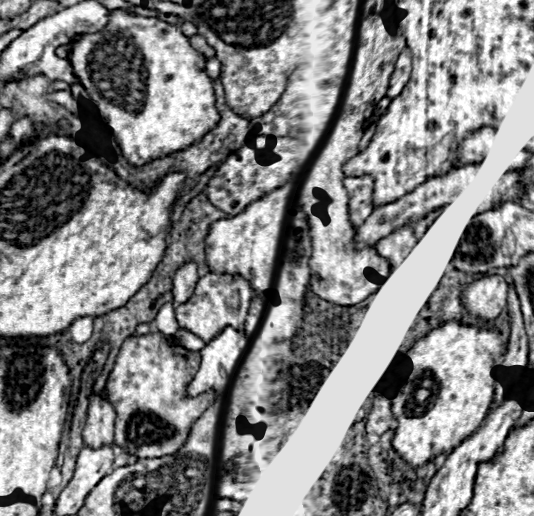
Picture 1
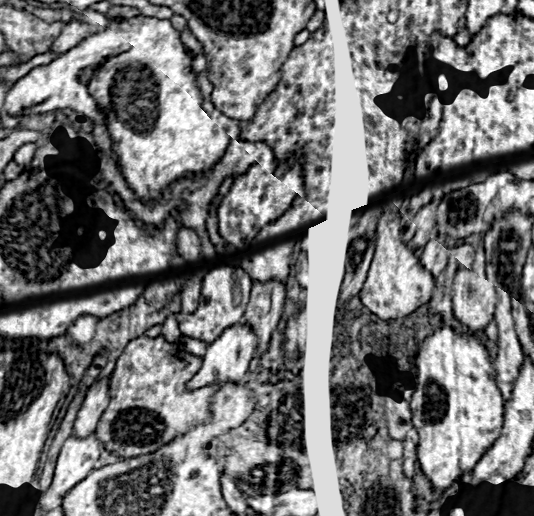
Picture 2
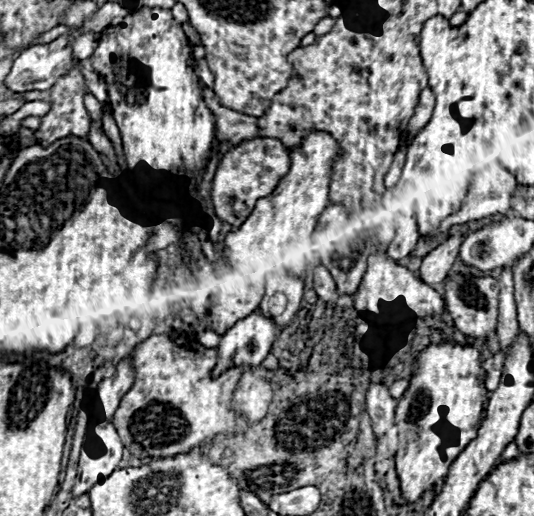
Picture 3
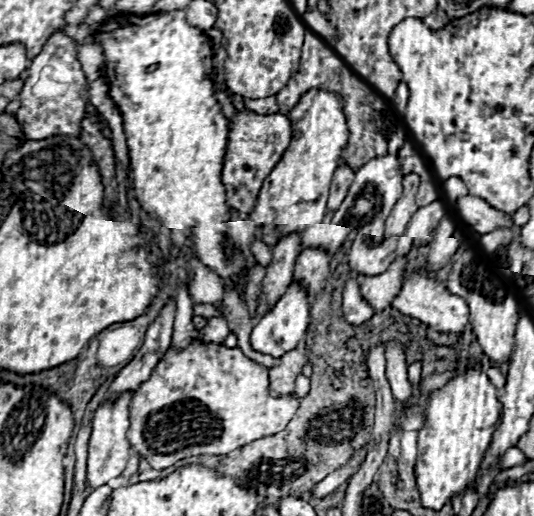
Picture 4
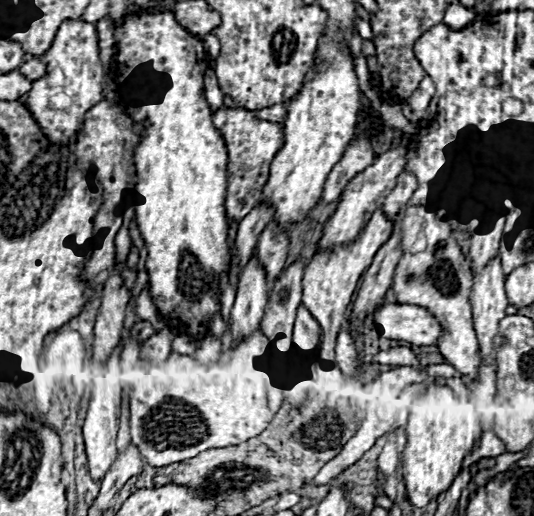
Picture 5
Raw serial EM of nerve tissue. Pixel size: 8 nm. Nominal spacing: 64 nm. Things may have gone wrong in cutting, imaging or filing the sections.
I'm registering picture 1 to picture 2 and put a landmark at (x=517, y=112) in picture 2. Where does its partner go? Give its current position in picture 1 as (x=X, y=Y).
(x=479, y=42)

